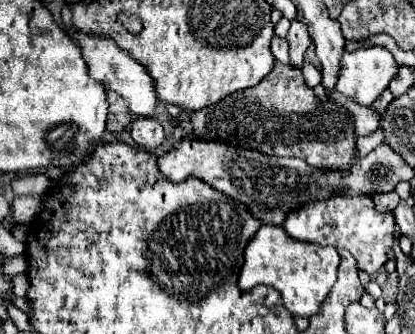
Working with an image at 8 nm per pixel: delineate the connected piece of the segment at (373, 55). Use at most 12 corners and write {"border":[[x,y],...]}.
{"border":[[385,47],[345,53],[335,91],[369,107],[399,65]]}

